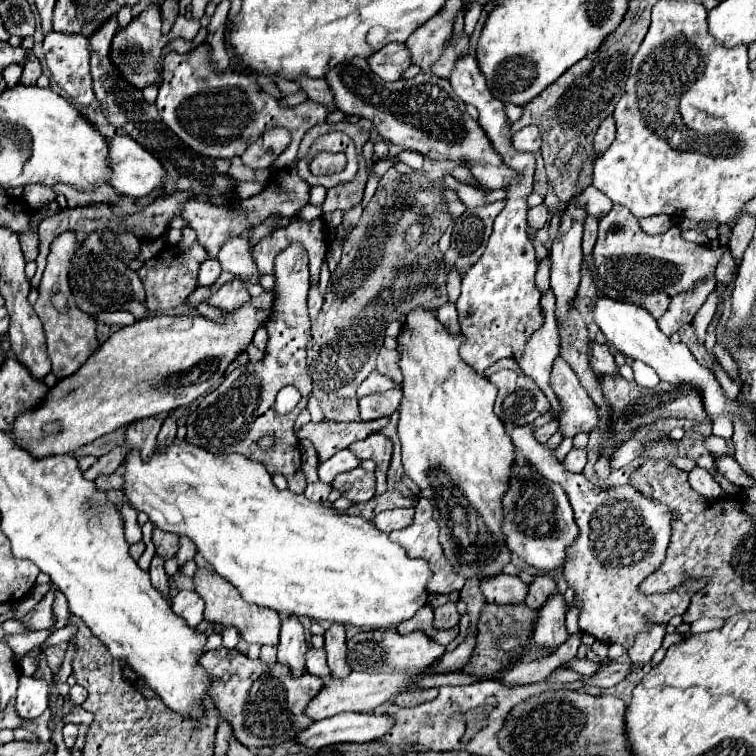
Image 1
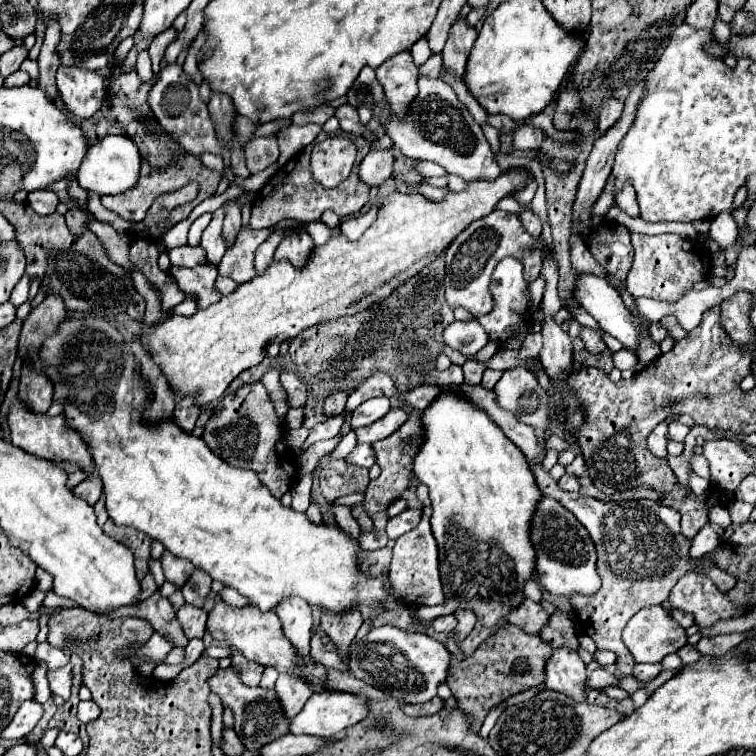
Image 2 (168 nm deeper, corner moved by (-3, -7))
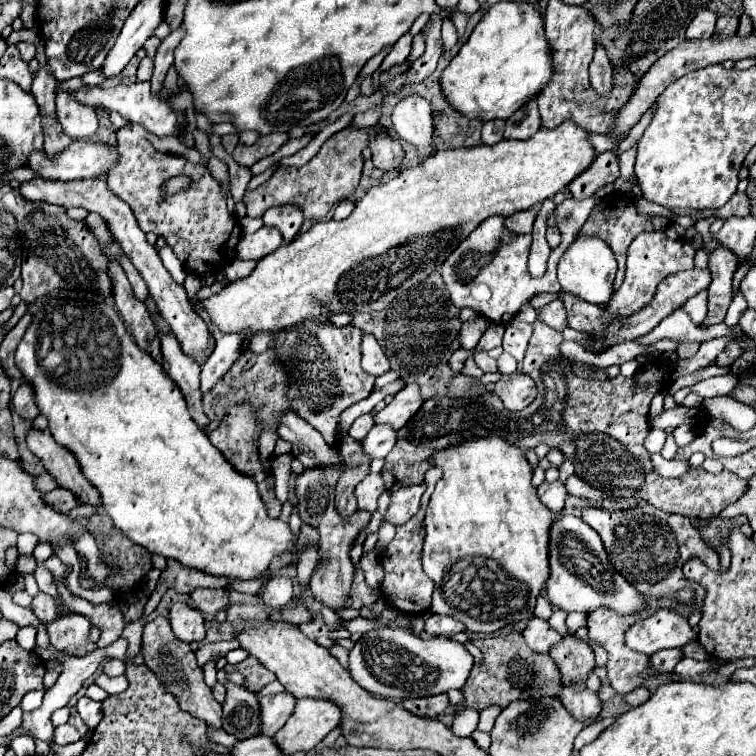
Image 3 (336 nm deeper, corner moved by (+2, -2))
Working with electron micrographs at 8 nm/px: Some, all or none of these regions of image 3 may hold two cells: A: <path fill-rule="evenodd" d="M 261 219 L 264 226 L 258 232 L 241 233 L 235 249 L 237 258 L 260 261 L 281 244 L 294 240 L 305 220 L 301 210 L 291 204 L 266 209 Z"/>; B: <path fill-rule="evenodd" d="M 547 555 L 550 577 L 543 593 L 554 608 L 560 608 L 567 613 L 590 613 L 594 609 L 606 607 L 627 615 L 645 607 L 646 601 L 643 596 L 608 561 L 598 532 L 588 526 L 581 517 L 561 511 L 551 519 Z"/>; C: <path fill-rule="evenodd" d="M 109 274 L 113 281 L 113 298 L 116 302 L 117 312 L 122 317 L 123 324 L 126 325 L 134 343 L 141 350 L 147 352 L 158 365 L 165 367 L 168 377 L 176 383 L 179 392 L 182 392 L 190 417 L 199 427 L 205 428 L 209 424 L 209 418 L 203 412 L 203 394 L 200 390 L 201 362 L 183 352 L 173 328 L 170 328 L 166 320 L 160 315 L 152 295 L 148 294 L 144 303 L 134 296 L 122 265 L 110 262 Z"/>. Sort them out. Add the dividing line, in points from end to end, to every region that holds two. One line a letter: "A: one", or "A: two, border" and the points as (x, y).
A: two, border (264, 226), (274, 227), (281, 235), (283, 242)
B: one
C: two, border (144, 303), (153, 323), (165, 366)

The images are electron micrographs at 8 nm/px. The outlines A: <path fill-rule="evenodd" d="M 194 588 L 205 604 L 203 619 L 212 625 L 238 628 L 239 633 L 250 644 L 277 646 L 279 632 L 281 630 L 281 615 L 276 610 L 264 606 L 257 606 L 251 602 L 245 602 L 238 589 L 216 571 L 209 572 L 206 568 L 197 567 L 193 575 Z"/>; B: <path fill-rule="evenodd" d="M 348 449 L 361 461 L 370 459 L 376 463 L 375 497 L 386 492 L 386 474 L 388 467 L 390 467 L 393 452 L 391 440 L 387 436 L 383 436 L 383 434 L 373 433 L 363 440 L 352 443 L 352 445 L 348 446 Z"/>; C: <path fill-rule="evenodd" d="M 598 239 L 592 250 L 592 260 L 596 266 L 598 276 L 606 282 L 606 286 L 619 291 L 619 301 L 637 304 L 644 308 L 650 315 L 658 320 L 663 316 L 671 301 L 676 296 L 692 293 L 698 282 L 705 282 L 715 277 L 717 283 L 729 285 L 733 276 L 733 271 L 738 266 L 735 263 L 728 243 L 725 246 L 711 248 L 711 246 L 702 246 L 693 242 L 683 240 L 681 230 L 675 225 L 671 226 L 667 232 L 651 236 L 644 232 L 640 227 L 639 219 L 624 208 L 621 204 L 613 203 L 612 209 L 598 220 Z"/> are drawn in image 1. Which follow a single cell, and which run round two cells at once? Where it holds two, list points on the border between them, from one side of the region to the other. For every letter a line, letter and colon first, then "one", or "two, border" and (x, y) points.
A: one
B: one
C: two, border (722, 246), (723, 254), (715, 265), (714, 276)

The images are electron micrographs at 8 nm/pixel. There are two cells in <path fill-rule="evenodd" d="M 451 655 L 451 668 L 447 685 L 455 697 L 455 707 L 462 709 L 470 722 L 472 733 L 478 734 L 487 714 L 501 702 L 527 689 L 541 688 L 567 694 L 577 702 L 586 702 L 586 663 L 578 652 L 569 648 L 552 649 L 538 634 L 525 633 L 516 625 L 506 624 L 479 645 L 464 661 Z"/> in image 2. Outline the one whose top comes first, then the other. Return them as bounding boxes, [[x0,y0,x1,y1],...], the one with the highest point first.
[[447,624,554,734],[544,648,586,702]]

